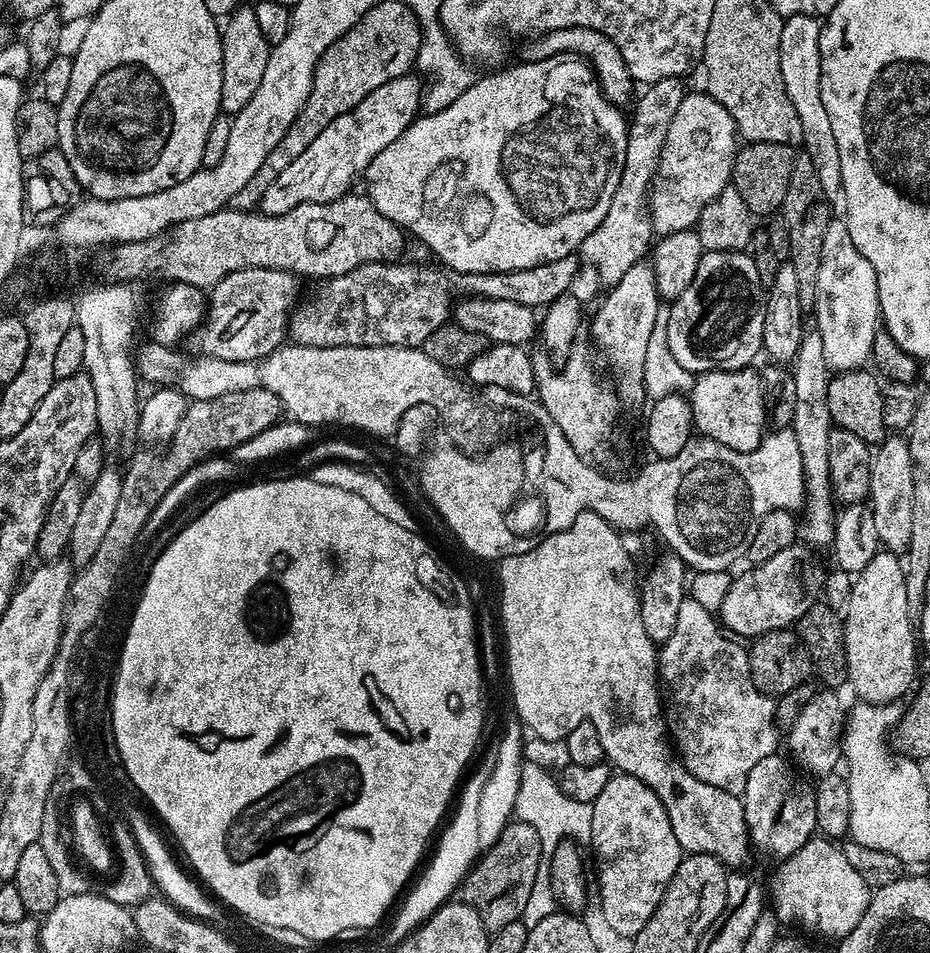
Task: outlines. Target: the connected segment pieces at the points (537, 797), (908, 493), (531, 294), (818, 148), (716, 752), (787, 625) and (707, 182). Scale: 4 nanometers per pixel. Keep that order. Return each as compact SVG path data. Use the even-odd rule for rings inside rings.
M530 762L522 764L521 782L518 786L514 816L515 819L534 826L540 839L540 847L544 850L557 848L561 842L567 840L588 842L592 839L592 831L590 830L591 804L574 802L574 798L562 794L557 777L553 773L551 776L540 764L530 764Z
M900 435L885 437L875 449L872 457L869 503L880 540L880 546L889 552L907 552L911 537L911 515L913 513L913 458L907 441Z
M575 255L566 258L554 258L554 262L542 262L538 266L530 266L526 270L510 270L509 272L452 272L451 275L447 271L436 268L411 268L408 264L400 264L401 262L381 262L379 264L363 264L354 270L350 270L341 276L334 276L323 281L324 284L308 301L297 303L292 309L292 314L288 318L287 335L290 337L291 343L301 344L308 347L406 347L420 348L426 342L426 338L430 338L430 334L434 334L434 330L438 330L441 326L449 323L450 309L453 307L452 292L456 298L467 298L469 296L485 296L486 298L498 298L502 302L518 302L518 306L526 306L533 310L544 310L548 304L554 302L555 299L562 298L563 295L573 291L572 283L576 280L582 264Z
M789 16L784 20L780 35L782 86L786 86L786 94L798 114L798 122L802 122L803 155L808 156L814 170L818 170L818 182L822 182L829 205L840 206L844 202L842 158L838 155L838 142L834 142L834 129L830 126L826 105L822 103L821 27L821 21L814 16Z
M686 598L682 602L682 606L678 606L678 623L674 626L674 634L670 634L670 638L665 640L658 652L658 680L662 685L662 707L664 710L664 723L668 725L668 735L671 743L674 745L675 755L686 770L690 770L690 774L694 774L694 778L698 778L702 782L706 782L710 786L718 786L718 790L726 790L740 794L746 786L747 775L750 770L762 758L768 755L774 755L778 752L776 747L776 735L778 729L776 727L776 700L773 697L762 693L754 686L754 681L750 674L750 662L748 661L749 649L741 643L739 639L733 638L726 634L725 629L718 623L717 617L710 609L706 609L701 603Z
M797 542L782 550L782 554L774 554L774 558L749 567L749 572L742 573L740 577L737 575L722 599L718 611L719 623L736 638L755 638L764 632L791 629L821 595L824 572L808 565L812 555L811 547Z
M689 91L682 98L682 106L678 106L674 114L674 122L670 122L670 130L666 132L666 142L662 146L660 165L656 177L652 180L652 187L648 193L648 216L652 220L652 230L657 237L678 234L687 228L695 229L702 210L724 188L729 187L732 179L732 167L736 161L738 151L738 133L734 118L717 100L708 95L707 91Z

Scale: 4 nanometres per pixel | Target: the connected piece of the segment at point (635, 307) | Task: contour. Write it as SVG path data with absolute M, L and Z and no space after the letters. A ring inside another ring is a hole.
M647 259L639 260L607 292L608 297L597 306L596 313L592 316L592 340L596 343L597 350L604 355L605 362L612 367L611 379L621 401L643 401L646 346L650 343L650 333L662 310L651 263Z

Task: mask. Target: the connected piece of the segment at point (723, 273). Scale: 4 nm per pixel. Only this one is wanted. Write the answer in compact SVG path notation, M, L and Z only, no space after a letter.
M747 251L738 252L705 252L702 262L698 262L698 274L694 274L694 282L690 282L690 286L686 286L686 290L682 290L682 294L678 299L671 301L670 307L667 309L668 314L668 341L670 342L670 354L674 354L674 362L678 362L678 366L682 366L686 370L690 370L693 374L703 374L719 369L722 365L723 371L738 370L739 368L749 367L753 362L752 359L756 355L761 355L763 344L763 323L766 320L766 284L760 279L758 274L758 266L753 257L748 257Z

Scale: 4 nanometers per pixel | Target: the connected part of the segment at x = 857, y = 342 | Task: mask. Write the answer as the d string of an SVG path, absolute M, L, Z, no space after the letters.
M829 219L822 238L814 309L814 328L821 334L828 367L836 374L863 369L869 363L874 338L882 328L878 278L874 274L874 266L870 266L870 262L862 258L858 246L854 246L847 219L839 219Z

